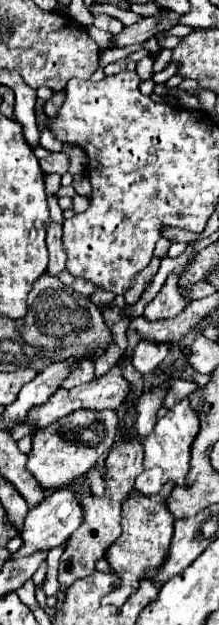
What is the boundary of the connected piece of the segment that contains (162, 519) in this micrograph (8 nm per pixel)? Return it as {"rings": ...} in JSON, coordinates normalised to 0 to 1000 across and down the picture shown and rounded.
{"rings":[[[758,771],[740,787],[712,794],[658,794],[639,787],[603,787],[594,800],[566,803],[566,838],[557,838],[557,858],[548,864],[530,864],[530,870],[511,870],[511,877],[493,877],[493,899],[511,906],[511,912],[548,922],[557,934],[493,954],[466,957],[466,966],[511,966],[511,970],[548,970],[566,966],[639,938],[648,928],[676,925],[685,912],[721,912],[776,880],[776,867],[795,858],[795,822],[767,816],[767,794],[795,784],[795,771]]]}

